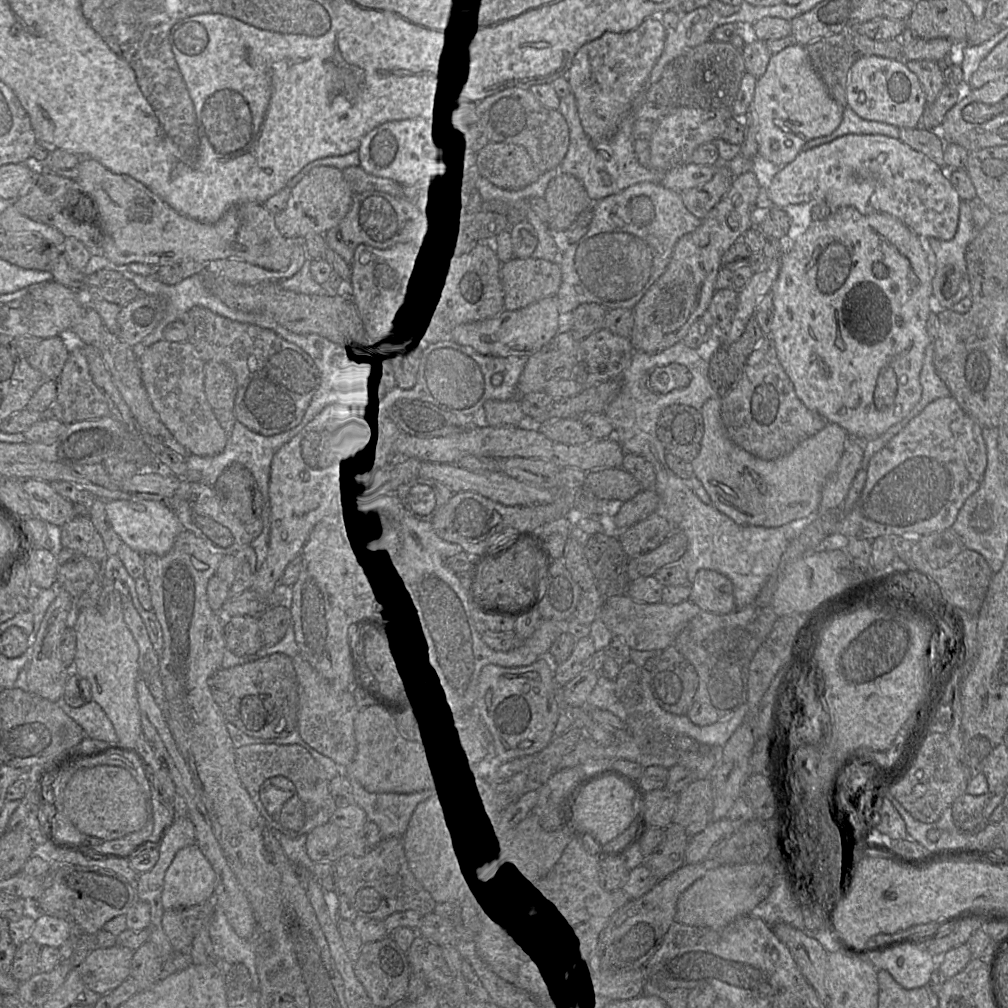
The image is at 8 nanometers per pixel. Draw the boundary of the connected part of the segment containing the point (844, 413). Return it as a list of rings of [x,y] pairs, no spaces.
[[[842,207],[826,218],[813,221],[786,253],[781,253],[781,267],[771,293],[774,303],[774,319],[769,334],[776,348],[777,357],[793,383],[795,392],[810,410],[823,416],[829,423],[843,427],[850,437],[867,441],[885,433],[900,422],[918,403],[922,395],[920,372],[925,351],[932,342],[927,331],[927,319],[932,294],[932,279],[929,263],[919,236],[896,217],[886,213],[861,214],[854,207]]]

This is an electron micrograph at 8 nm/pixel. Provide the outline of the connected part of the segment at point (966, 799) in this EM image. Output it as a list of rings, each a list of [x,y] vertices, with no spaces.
[[[1006,788],[978,796],[965,792],[952,804],[956,827],[969,834],[977,834],[983,830],[992,813],[1002,804],[1006,793]]]

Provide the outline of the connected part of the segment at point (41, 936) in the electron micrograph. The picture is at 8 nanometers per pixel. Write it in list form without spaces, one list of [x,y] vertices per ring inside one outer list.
[[[36,913],[31,939],[41,947],[59,948],[69,939],[69,926],[65,919],[44,913]]]

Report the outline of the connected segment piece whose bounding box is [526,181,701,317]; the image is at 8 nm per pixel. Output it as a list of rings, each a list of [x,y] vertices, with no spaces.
[[[644,181],[593,202],[593,218],[587,233],[577,242],[565,244],[560,257],[560,241],[549,230],[530,207],[526,219],[537,228],[538,244],[532,257],[548,261],[558,261],[562,271],[562,282],[557,293],[558,308],[567,317],[583,303],[598,303],[607,310],[616,308],[633,309],[653,283],[667,268],[677,241],[695,230],[701,220],[684,205],[682,193],[668,189],[659,182]]]

